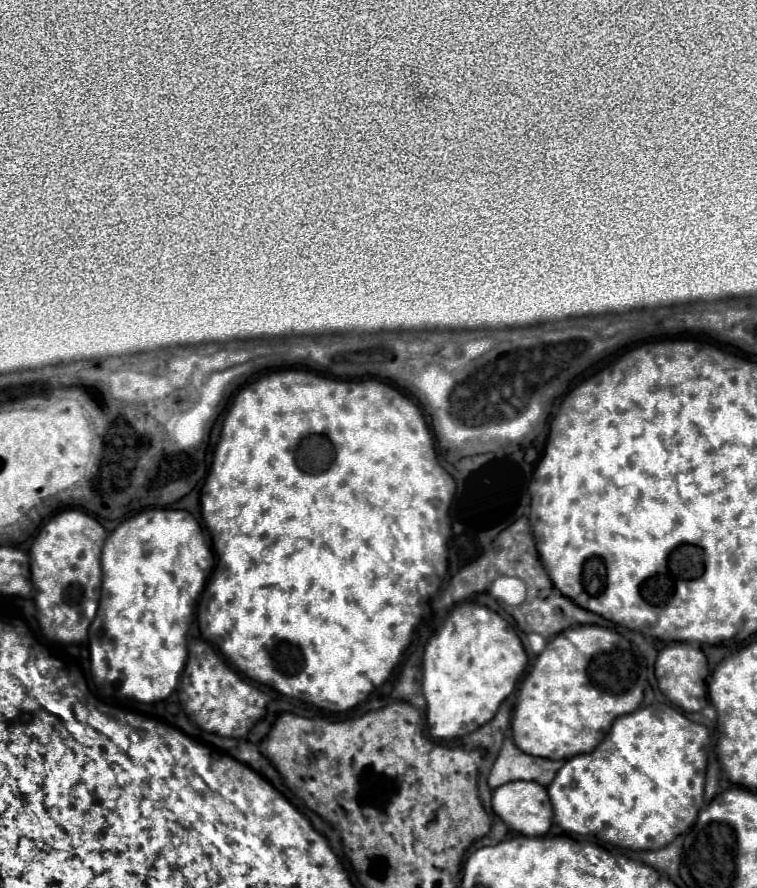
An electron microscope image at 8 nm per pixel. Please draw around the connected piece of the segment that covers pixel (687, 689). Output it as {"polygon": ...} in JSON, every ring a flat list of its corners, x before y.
{"polygon":[[688,642,670,644,656,658,656,678,662,694,672,704,680,706,686,712,698,712,708,704,706,676,708,676,708,662,698,644,688,644]]}

